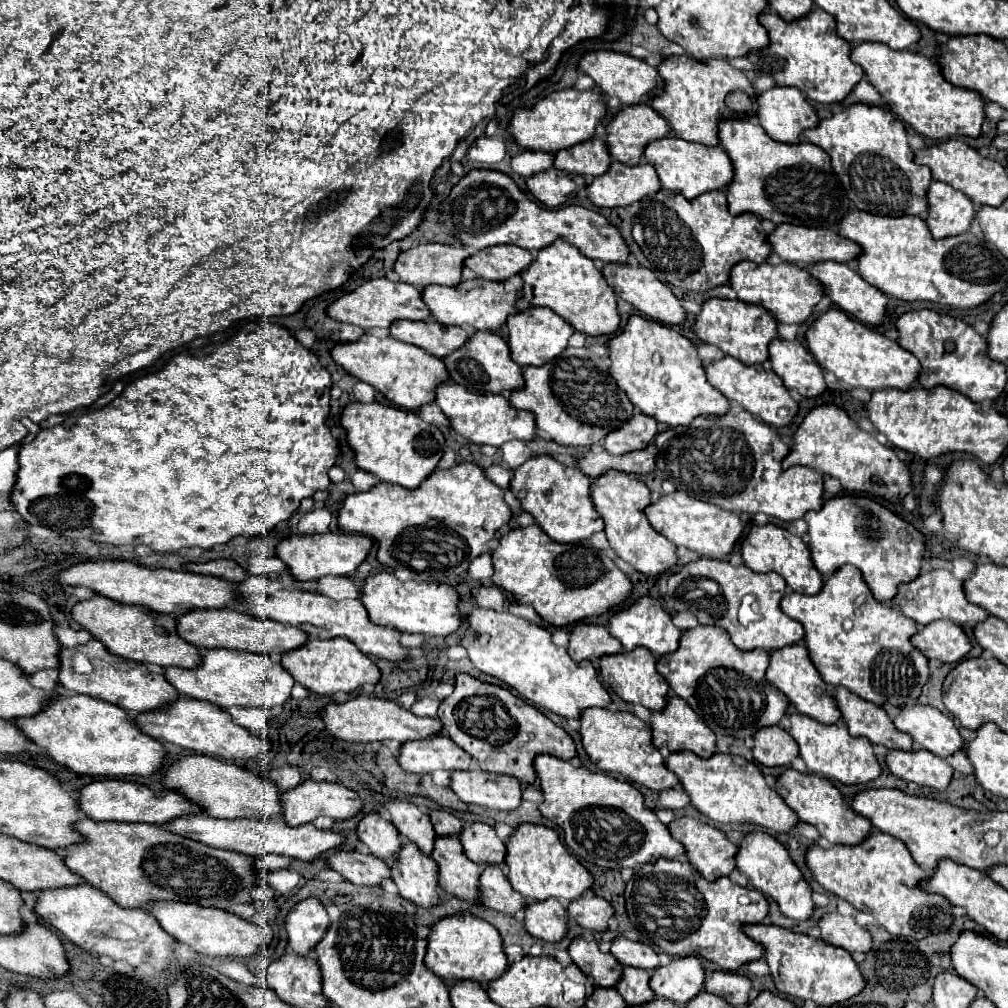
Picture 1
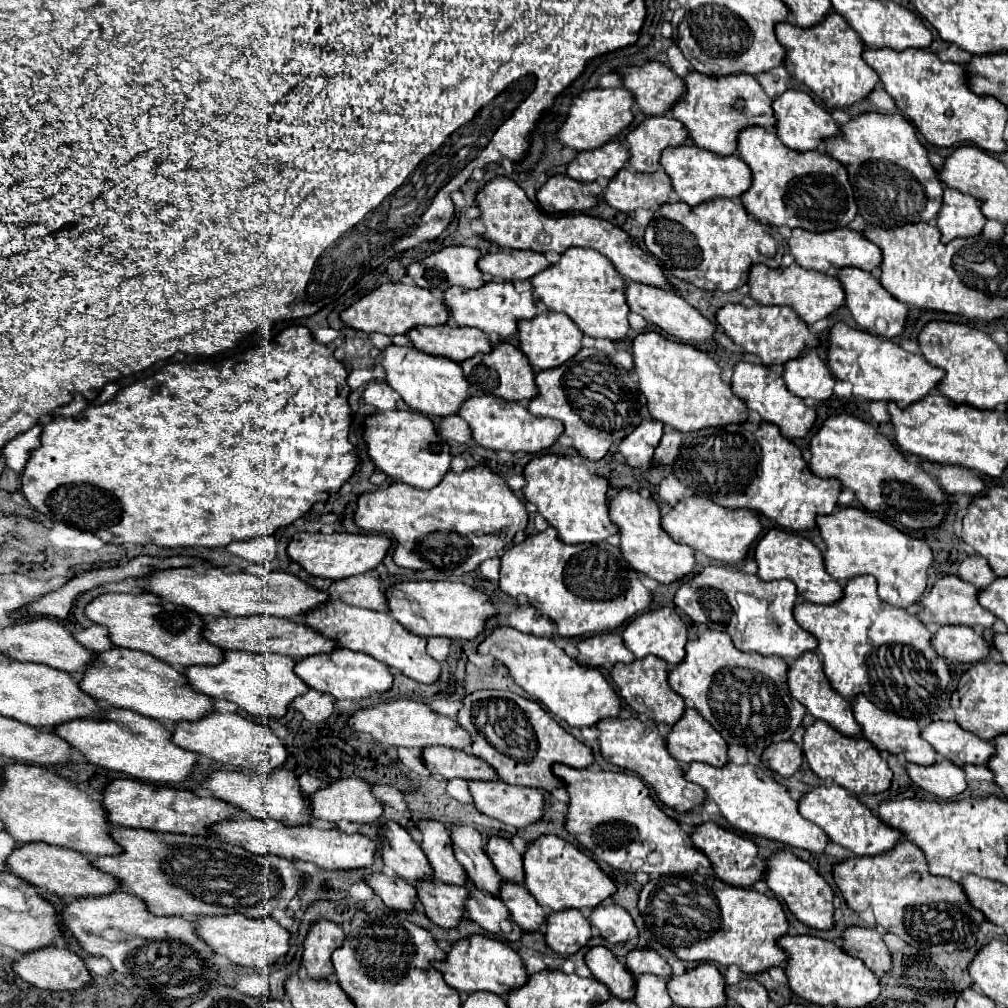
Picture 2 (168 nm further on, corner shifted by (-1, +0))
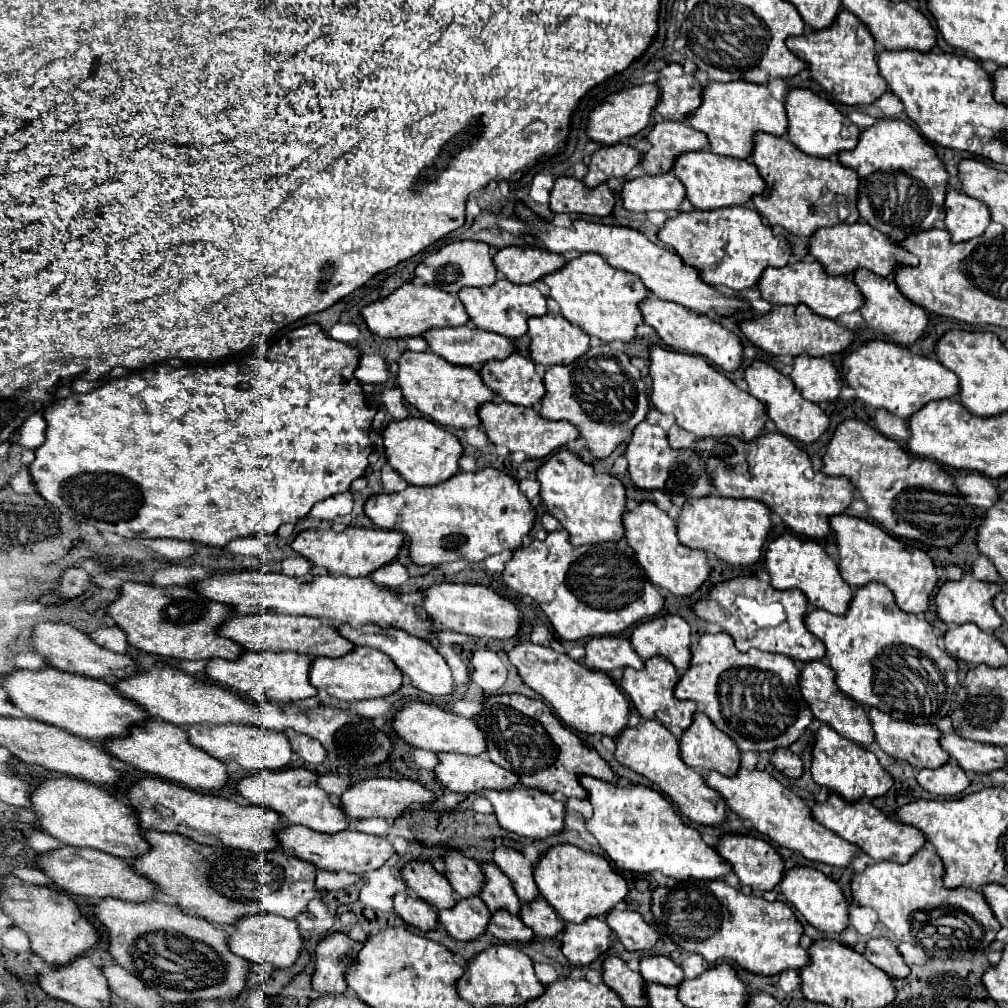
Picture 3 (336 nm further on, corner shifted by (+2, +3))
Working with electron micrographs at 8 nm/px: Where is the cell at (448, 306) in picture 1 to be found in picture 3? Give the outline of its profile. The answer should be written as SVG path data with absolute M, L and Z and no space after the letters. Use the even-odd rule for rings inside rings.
M498 279L490 287L466 287L458 291L458 299L462 301L470 323L478 329L494 331L504 337L516 339L528 331L526 321L534 315L546 313L546 297L534 285L516 285L508 279Z

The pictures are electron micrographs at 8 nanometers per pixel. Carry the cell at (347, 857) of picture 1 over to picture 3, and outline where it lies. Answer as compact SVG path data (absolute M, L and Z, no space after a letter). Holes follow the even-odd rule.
M398 891L394 897L394 911L408 923L414 925L422 931L434 929L436 927L436 913L432 909L432 905L426 905L426 901L422 901L420 897L412 897L408 891Z

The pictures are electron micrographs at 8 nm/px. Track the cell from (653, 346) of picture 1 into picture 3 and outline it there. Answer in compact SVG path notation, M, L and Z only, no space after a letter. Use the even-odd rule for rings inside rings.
M650 345L648 373L652 377L652 405L660 413L672 413L676 423L694 433L698 439L736 435L744 441L752 441L762 433L768 419L764 405L750 393L740 391L728 377L710 367L702 357Z

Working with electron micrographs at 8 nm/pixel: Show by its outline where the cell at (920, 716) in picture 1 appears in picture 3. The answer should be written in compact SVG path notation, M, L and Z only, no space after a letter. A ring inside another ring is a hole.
M942 733L940 745L950 755L950 761L958 763L964 771L990 773L996 769L1004 769L1006 765L1006 753L1002 747L996 745L962 739L956 733Z

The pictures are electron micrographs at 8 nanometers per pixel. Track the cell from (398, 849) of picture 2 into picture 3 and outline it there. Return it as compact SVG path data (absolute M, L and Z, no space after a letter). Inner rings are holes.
M414 859L408 861L400 875L408 889L412 889L420 899L432 903L436 909L448 909L456 903L456 895L444 875L440 875L432 863Z

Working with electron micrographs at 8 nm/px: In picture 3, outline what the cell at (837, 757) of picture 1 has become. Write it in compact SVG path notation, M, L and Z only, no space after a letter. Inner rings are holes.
M822 725L816 731L816 741L812 747L812 779L818 785L828 787L830 791L846 797L848 801L858 801L858 799L874 799L884 795L890 787L892 787L892 775L878 763L876 755L872 751L868 751L866 747L850 741L850 739L842 739L832 727Z

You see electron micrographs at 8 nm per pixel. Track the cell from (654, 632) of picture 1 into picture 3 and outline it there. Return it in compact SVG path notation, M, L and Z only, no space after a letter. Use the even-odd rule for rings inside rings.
M658 615L638 623L630 643L644 661L662 655L680 673L690 665L690 625L680 615Z

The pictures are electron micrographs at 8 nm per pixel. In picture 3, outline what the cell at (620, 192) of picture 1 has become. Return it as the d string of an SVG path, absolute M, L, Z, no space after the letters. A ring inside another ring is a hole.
M674 173L642 175L622 185L620 199L626 211L678 211L686 191Z

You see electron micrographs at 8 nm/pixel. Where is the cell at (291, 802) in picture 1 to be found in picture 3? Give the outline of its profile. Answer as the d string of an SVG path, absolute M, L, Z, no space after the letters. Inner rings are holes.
M372 777L362 779L354 785L350 785L340 795L340 809L350 819L366 819L366 817L384 817L384 819L396 819L404 809L408 809L412 803L430 803L434 801L434 793L424 789L418 781L410 779L384 779L384 777Z

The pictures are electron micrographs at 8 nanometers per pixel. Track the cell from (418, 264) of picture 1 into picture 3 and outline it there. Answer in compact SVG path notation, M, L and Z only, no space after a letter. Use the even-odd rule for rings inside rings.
M456 241L450 245L444 245L436 253L428 255L418 267L414 269L416 277L420 277L424 283L438 287L446 293L458 293L462 287L484 287L492 285L496 281L496 267L492 263L492 257L488 253L488 245L480 241Z

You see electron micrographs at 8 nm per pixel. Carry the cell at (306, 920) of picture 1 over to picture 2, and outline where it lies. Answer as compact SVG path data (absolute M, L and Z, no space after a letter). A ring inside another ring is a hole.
M319 920L305 938L305 952L303 952L303 966L307 970L307 976L313 980L325 980L335 970L331 964L331 954L341 948L345 940L345 932L341 926Z

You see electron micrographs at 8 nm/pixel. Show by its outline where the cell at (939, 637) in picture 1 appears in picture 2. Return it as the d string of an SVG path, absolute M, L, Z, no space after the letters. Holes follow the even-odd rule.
M943 626L931 644L947 662L977 664L989 656L989 644L969 626Z

